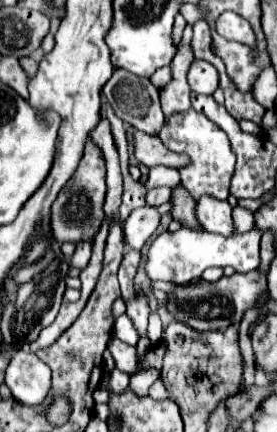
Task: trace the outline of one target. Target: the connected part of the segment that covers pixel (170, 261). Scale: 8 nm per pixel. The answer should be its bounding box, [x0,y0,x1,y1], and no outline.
[145,227,261,285]

